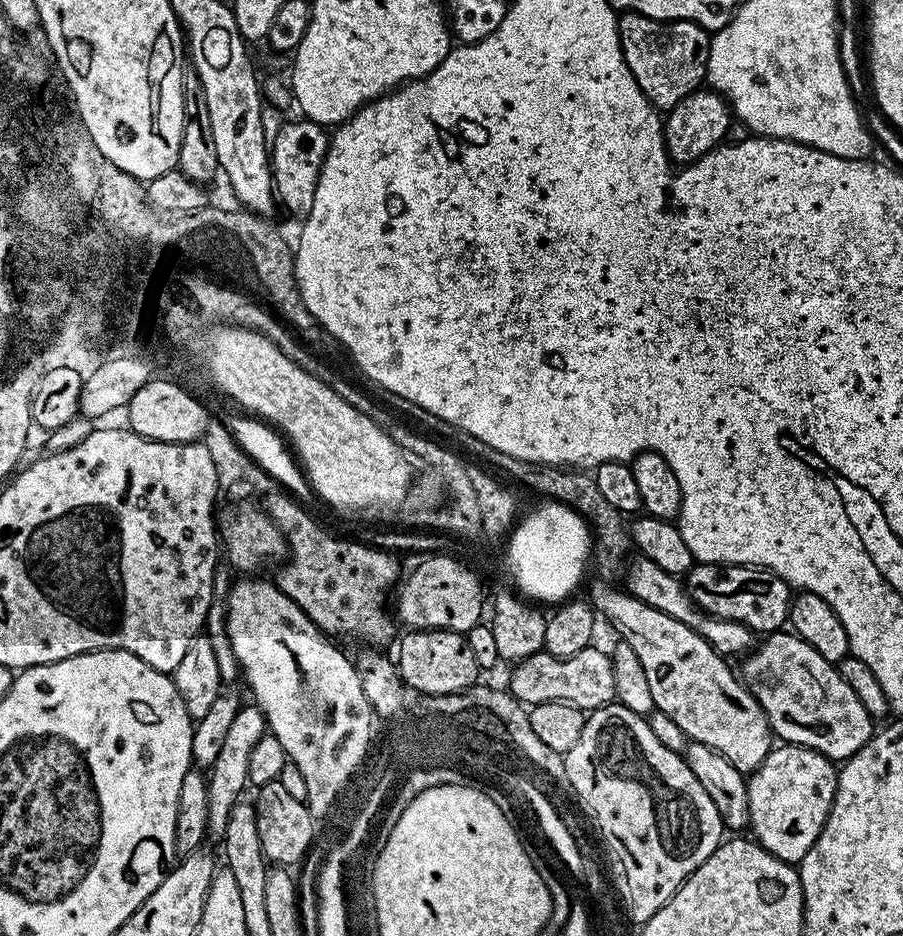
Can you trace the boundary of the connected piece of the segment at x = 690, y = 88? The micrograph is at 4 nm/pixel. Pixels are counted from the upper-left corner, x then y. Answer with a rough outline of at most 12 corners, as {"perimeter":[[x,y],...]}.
{"perimeter":[[619,13],[620,49],[653,108],[701,87],[708,29]]}

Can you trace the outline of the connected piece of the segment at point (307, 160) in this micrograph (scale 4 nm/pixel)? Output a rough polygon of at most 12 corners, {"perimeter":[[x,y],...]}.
{"perimeter":[[313,120],[284,122],[270,141],[279,203],[299,218],[314,190],[329,133]]}

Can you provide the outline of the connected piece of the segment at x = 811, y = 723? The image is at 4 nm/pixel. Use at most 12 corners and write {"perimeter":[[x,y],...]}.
{"perimeter":[[788,630],[744,658],[781,741],[843,762],[873,717],[830,660]]}

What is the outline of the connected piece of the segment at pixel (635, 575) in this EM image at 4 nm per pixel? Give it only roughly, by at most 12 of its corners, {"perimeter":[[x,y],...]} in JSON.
{"perimeter":[[641,556],[625,589],[710,641],[725,657],[753,645],[751,629],[693,603],[679,577]]}

